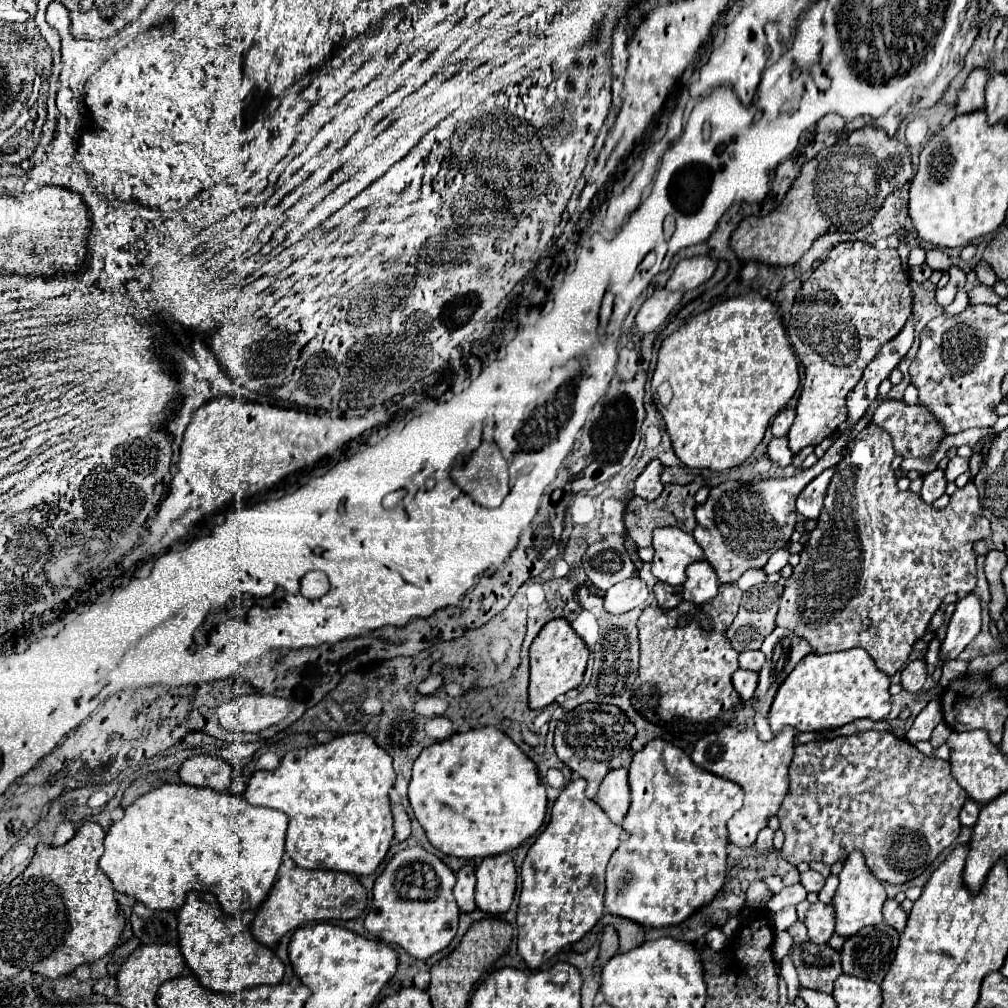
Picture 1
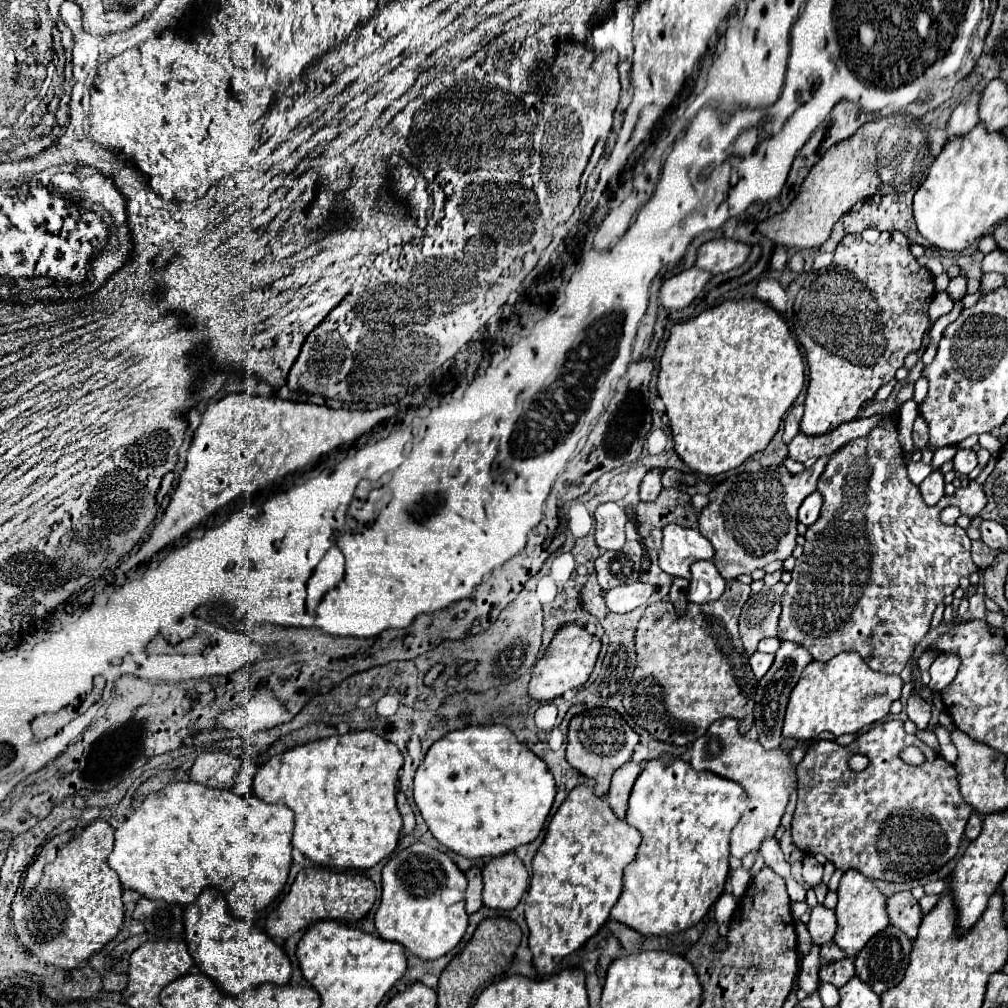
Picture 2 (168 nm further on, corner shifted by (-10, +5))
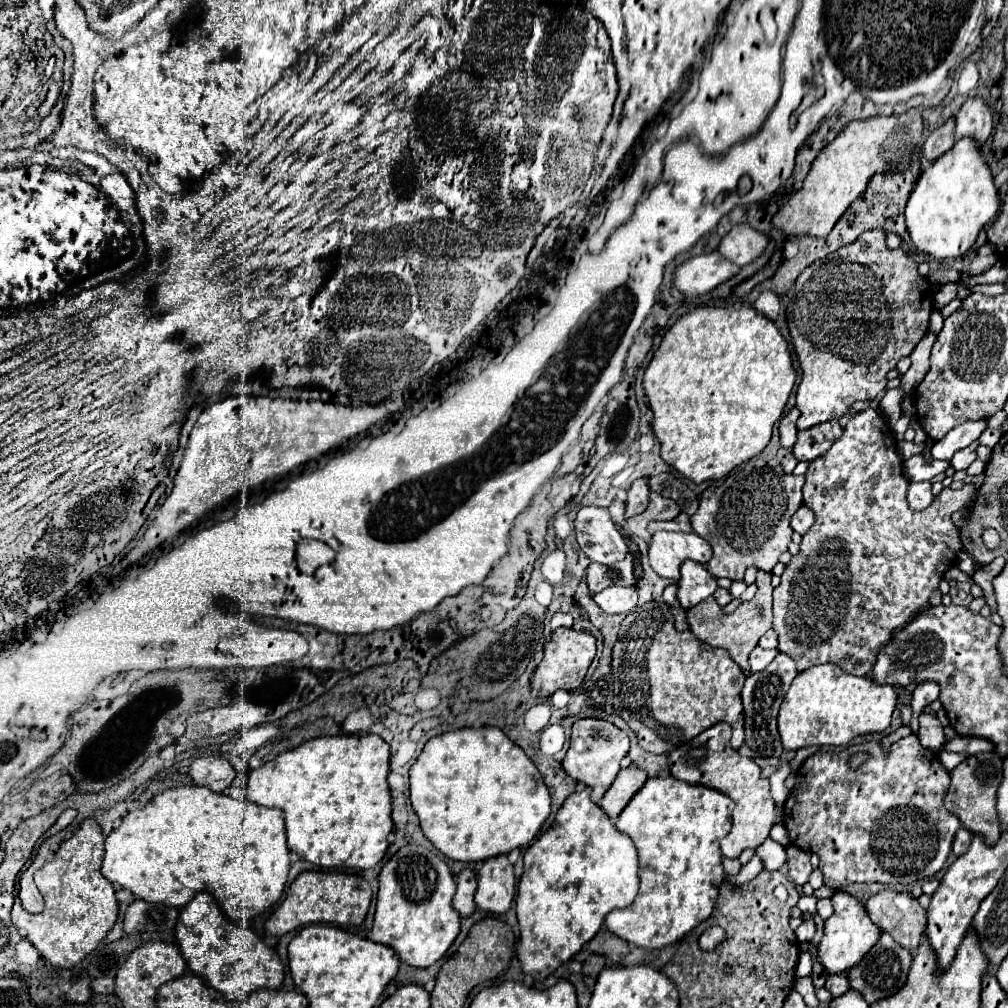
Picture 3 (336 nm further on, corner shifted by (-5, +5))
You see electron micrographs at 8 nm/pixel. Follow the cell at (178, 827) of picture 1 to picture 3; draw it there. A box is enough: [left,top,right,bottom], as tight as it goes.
[102,785,290,924]

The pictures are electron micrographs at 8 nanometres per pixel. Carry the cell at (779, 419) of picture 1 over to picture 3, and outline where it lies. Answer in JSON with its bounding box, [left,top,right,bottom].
[778,407,800,449]

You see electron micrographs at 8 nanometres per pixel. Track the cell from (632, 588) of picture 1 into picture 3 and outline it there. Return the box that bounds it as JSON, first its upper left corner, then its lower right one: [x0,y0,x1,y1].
[594,587,638,613]

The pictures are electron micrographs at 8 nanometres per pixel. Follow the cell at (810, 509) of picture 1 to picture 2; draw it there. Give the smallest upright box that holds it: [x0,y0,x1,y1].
[797,491,821,527]

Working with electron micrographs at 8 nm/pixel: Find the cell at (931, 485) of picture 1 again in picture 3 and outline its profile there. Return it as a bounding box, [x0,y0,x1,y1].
[908,481,934,511]

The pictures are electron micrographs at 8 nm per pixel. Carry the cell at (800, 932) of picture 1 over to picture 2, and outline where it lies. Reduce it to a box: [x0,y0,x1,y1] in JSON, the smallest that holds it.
[797,945,819,995]

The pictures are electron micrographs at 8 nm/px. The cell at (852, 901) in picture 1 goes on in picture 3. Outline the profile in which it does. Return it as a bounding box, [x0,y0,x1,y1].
[818,891,880,973]

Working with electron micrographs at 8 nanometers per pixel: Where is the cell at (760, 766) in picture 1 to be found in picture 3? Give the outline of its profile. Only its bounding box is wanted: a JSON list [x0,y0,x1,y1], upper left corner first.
[670,723,780,859]

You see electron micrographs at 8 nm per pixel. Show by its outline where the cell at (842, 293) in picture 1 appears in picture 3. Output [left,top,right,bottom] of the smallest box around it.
[788,229,932,431]

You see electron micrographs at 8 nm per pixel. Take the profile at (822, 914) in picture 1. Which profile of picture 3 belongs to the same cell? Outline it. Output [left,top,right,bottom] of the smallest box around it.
[796,919,816,943]

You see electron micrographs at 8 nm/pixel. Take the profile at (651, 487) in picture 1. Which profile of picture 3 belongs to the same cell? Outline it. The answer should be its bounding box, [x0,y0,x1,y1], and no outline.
[626,479,650,517]

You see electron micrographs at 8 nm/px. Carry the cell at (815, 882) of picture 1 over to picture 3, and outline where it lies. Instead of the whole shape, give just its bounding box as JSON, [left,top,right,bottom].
[788,845,812,885]

